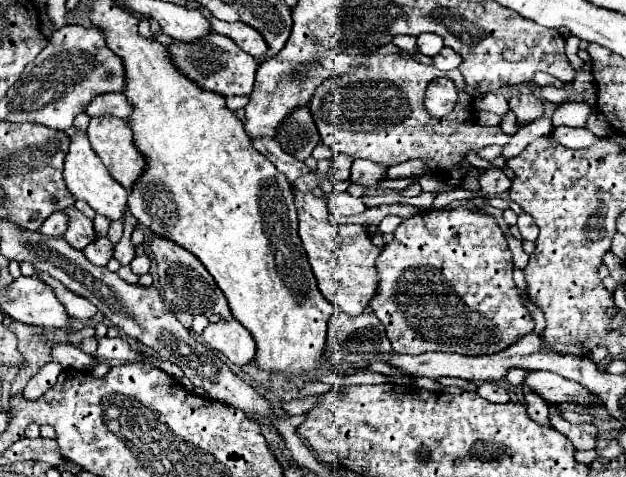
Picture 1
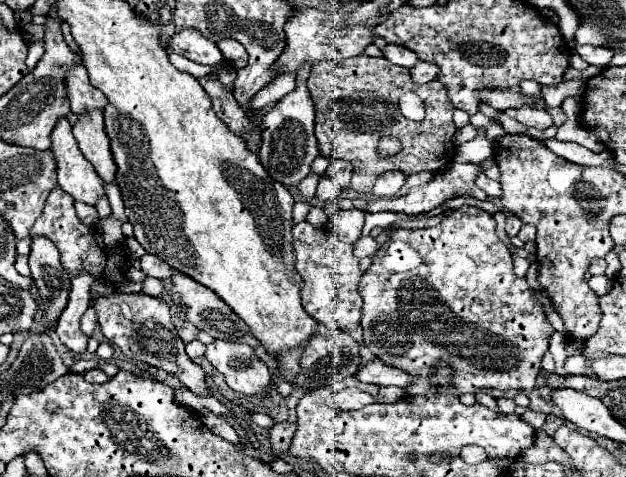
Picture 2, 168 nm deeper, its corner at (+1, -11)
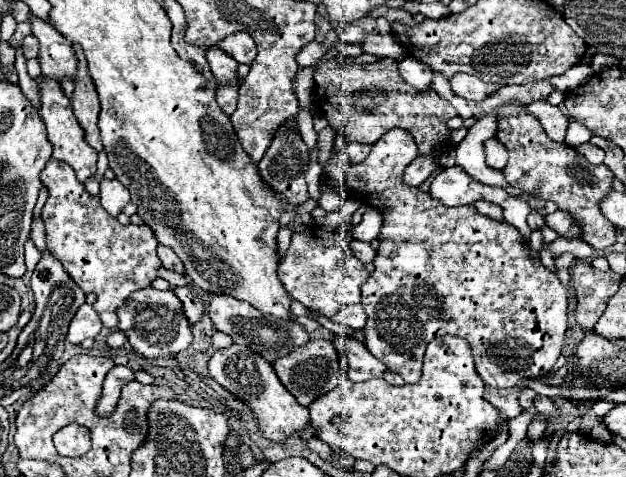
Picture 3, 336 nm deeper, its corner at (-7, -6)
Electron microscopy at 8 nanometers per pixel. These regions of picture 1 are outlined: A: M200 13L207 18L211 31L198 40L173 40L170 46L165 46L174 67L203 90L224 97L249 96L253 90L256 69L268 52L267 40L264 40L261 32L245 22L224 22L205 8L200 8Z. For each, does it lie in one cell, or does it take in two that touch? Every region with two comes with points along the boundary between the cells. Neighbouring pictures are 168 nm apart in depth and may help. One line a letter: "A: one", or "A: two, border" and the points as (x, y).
A: two, border (211, 31), (227, 35), (259, 62)

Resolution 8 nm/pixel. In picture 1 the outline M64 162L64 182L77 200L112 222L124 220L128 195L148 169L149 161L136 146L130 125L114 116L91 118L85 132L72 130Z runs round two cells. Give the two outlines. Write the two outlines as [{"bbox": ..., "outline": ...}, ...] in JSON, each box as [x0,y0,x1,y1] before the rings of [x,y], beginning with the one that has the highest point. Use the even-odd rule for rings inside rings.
[{"bbox":[85,116,149,193],"outline":[[[114,116],[91,118],[85,133],[90,140],[92,150],[102,160],[112,179],[116,180],[129,193],[132,192],[135,184],[148,169],[149,161],[136,146],[130,125],[122,119],[116,119]]]},{"bbox":[64,130,129,222],"outline":[[[72,130],[69,135],[70,147],[64,162],[64,182],[77,200],[84,201],[94,212],[101,214],[112,222],[124,220],[124,212],[128,209],[129,192],[112,179],[99,156],[90,145],[88,136],[83,131]]]}]

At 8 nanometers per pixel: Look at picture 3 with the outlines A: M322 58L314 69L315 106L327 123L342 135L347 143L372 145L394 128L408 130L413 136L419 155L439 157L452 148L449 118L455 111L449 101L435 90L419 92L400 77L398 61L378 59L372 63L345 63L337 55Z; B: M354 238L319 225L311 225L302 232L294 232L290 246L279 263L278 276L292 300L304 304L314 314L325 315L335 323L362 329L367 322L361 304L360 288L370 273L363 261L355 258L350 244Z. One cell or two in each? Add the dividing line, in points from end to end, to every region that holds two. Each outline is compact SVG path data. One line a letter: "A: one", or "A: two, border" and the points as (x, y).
A: one
B: one

